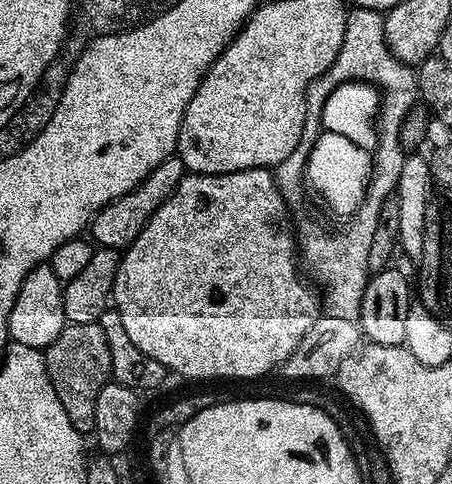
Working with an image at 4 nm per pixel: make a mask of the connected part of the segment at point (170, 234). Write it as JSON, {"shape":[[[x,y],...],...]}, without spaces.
{"shape":[[[250,167],[244,171],[234,171],[228,175],[184,174],[181,185],[153,213],[153,217],[141,229],[137,241],[122,252],[119,272],[115,278],[114,310],[121,313],[121,322],[125,324],[133,345],[144,353],[149,353],[168,372],[184,375],[187,379],[259,379],[271,370],[282,368],[283,363],[297,349],[301,337],[309,333],[315,320],[321,315],[321,299],[311,292],[311,287],[299,276],[299,267],[295,264],[297,256],[296,232],[293,230],[292,218],[287,212],[288,200],[275,183],[275,176],[266,167]]]}

